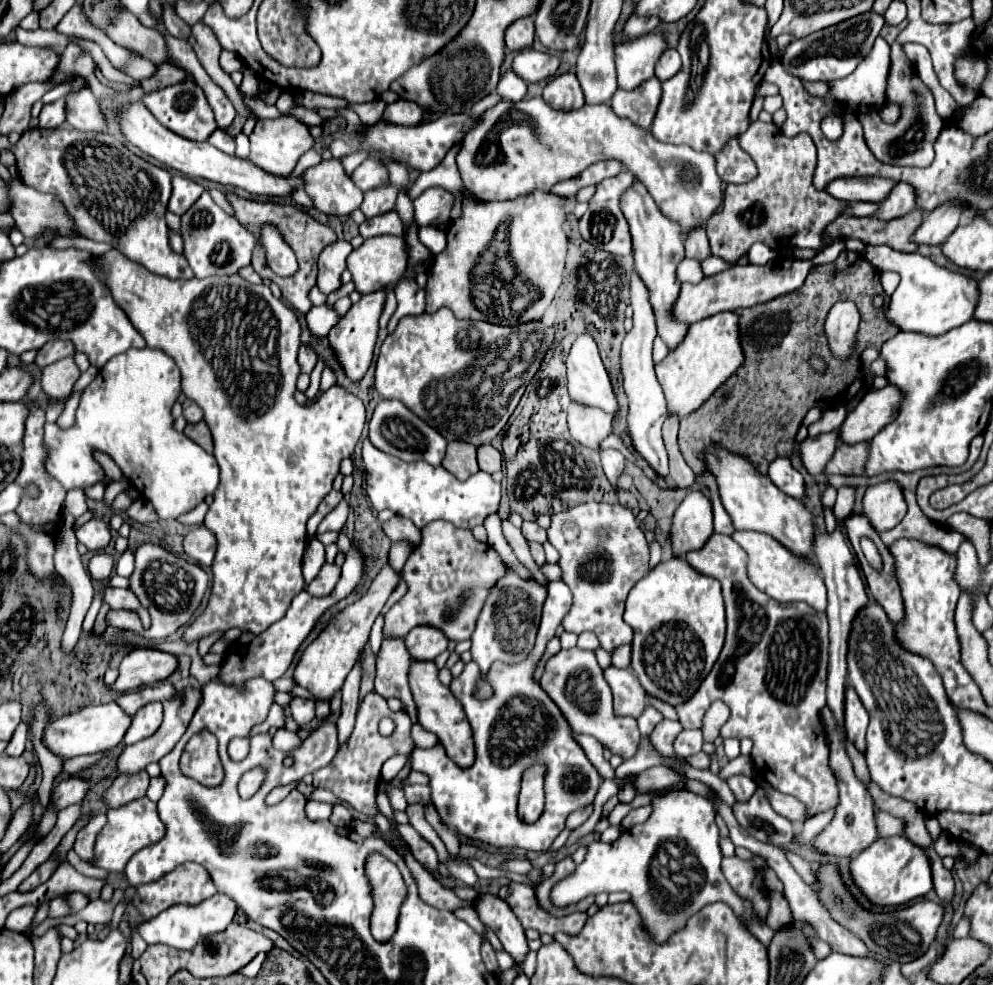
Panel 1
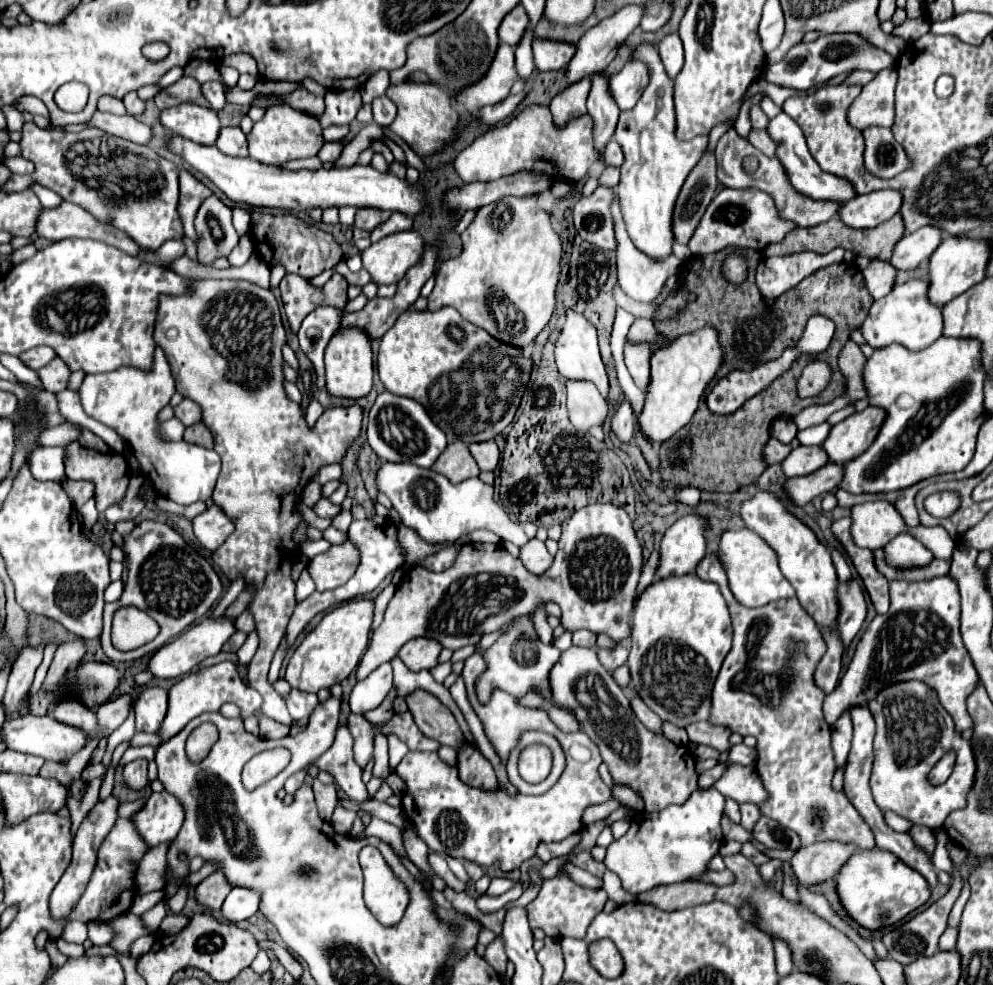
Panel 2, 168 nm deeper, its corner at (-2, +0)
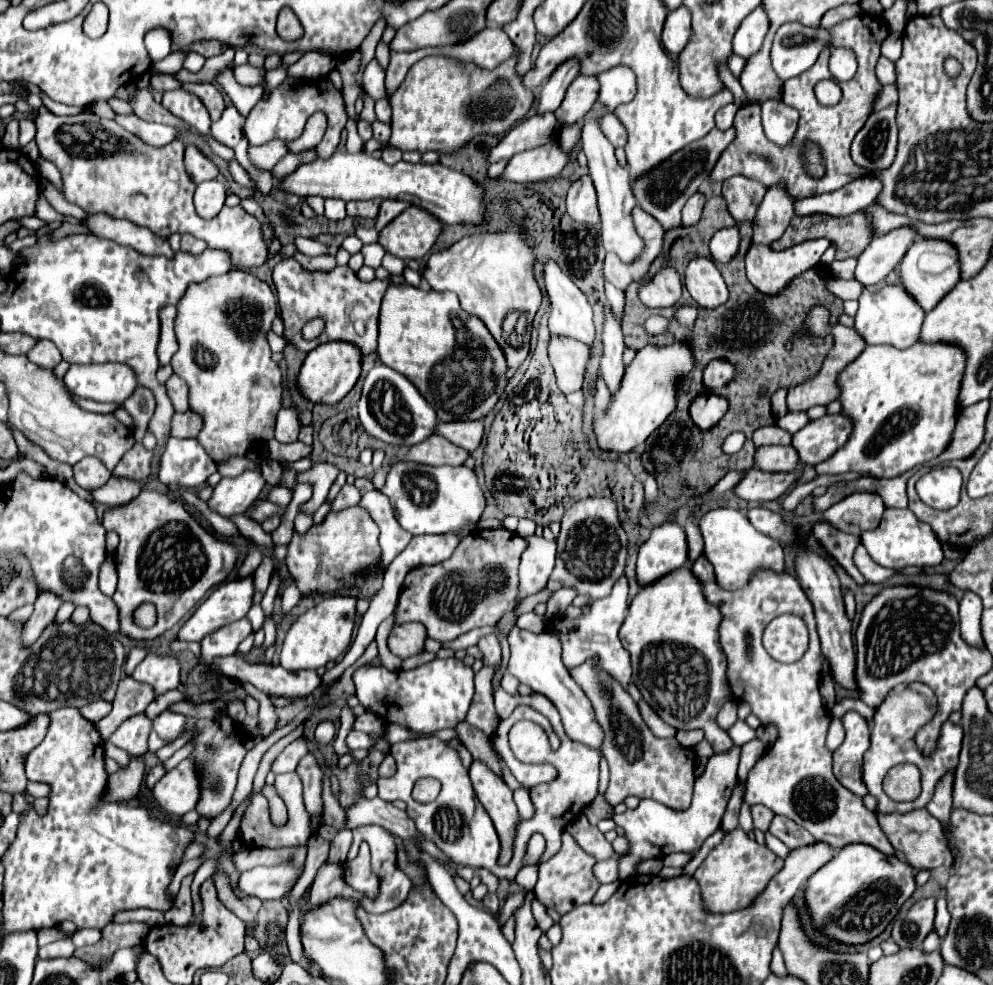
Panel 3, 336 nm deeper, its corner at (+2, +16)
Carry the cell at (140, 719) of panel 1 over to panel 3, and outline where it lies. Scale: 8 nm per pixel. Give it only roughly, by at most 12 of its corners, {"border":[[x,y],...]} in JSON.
{"border":[[148,654],[134,670],[136,682],[156,696],[178,688],[180,666],[172,656]]}

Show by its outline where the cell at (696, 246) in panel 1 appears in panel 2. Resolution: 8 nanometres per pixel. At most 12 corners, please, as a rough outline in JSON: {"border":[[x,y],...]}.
{"border":[[716,158],[688,174],[672,214],[674,240],[686,244],[716,196]]}

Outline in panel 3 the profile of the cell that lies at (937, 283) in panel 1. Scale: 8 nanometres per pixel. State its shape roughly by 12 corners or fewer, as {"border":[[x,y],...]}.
{"border":[[900,282],[864,290],[856,320],[866,344],[908,348],[926,312]]}

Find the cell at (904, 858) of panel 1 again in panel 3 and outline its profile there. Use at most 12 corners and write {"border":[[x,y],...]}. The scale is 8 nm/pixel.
{"border":[[844,846],[806,884],[814,926],[878,936],[916,890],[914,868]]}

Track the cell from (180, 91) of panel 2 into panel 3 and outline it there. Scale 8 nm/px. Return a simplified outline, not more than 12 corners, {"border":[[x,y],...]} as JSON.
{"border":[[184,82],[196,94],[214,122],[222,116],[222,92],[210,82]]}

